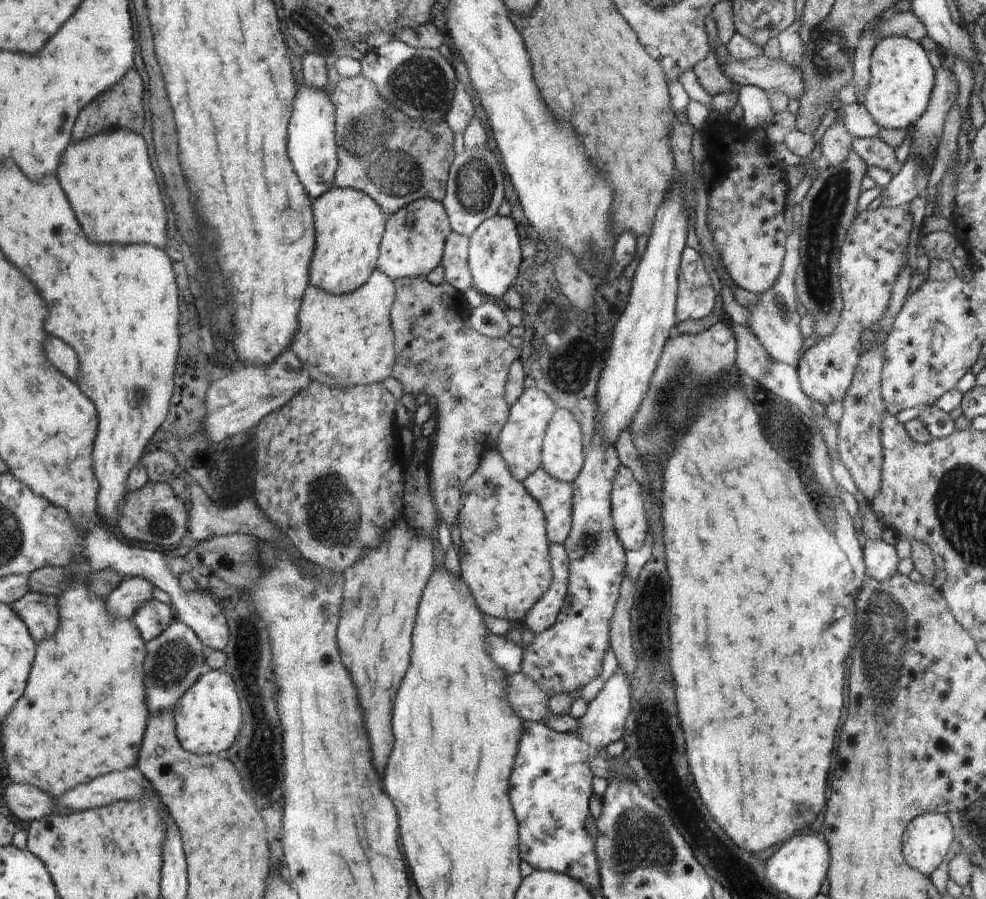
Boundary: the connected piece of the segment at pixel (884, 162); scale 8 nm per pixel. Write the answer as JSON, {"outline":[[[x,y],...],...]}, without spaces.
{"outline":[[[854,137],[851,142],[851,150],[856,152],[858,156],[868,166],[878,166],[888,170],[892,176],[898,174],[902,165],[896,155],[894,149],[890,148],[880,137],[858,138]]]}

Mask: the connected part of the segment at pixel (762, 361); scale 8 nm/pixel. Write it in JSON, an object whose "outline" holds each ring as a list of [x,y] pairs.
{"outline":[[[733,322],[731,329],[737,342],[735,365],[750,378],[760,380],[769,363],[770,356],[767,350],[760,344],[756,335],[745,326]]]}

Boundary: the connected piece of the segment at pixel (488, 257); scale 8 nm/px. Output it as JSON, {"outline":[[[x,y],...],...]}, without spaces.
{"outline":[[[494,215],[492,218],[484,220],[482,224],[469,236],[469,259],[468,266],[471,272],[472,284],[476,290],[484,296],[488,294],[488,299],[502,298],[506,290],[517,280],[520,262],[520,241],[517,231],[517,224],[511,215],[503,217]]]}

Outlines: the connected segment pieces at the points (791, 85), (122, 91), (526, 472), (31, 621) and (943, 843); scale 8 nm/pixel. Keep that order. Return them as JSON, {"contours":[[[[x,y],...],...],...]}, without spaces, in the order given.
{"contours":[[[[727,55],[719,68],[724,74],[742,85],[754,85],[766,90],[776,88],[787,94],[789,99],[799,99],[804,92],[805,83],[801,68],[790,66],[781,56],[769,59],[765,55],[738,60]]],[[[134,68],[134,72],[130,71],[116,87],[106,91],[104,95],[98,97],[85,108],[78,119],[73,142],[77,143],[92,139],[94,135],[102,134],[106,131],[117,131],[118,129],[142,132],[144,124],[146,124],[144,94],[146,94],[146,84],[144,84],[140,72]]],[[[536,387],[525,388],[518,400],[509,405],[509,413],[496,438],[496,444],[513,475],[521,482],[539,469],[538,466],[542,462],[540,460],[542,438],[556,409],[552,399],[542,389]]],[[[31,591],[13,604],[29,625],[37,642],[56,636],[62,626],[59,597]]],[[[944,813],[918,815],[906,832],[906,862],[926,876],[940,866],[952,842],[952,824]]]]}

